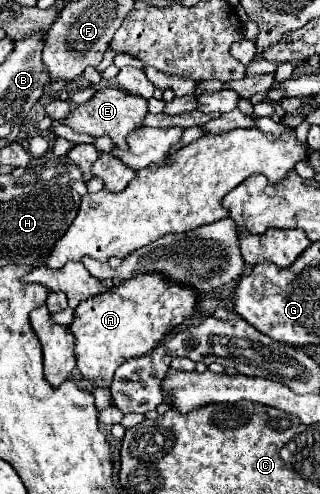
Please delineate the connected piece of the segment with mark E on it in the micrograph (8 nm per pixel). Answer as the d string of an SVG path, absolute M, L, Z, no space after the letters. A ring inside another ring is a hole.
M107 86L107 88L99 88L85 104L75 106L73 112L69 112L69 116L61 120L61 124L69 126L73 132L79 134L91 134L91 136L109 134L113 144L117 144L119 148L127 148L125 146L127 134L133 132L137 126L141 126L145 116L147 116L147 102L141 96L131 96L121 88Z

